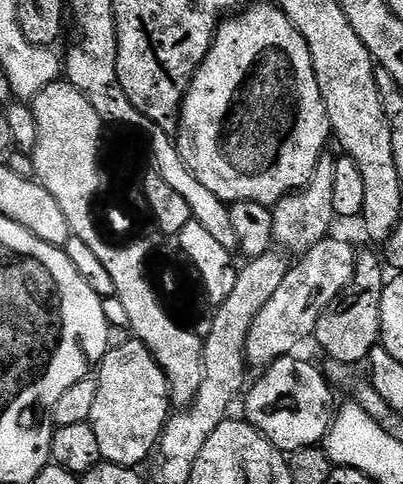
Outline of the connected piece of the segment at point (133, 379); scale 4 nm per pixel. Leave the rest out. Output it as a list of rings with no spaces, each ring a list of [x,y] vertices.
[[[128,338],[124,344],[119,344],[116,348],[114,345],[97,365],[97,399],[89,422],[93,426],[93,435],[97,438],[97,443],[101,445],[104,460],[117,462],[117,466],[139,468],[142,460],[156,451],[172,408],[167,376],[153,358],[151,351],[139,340]]]

